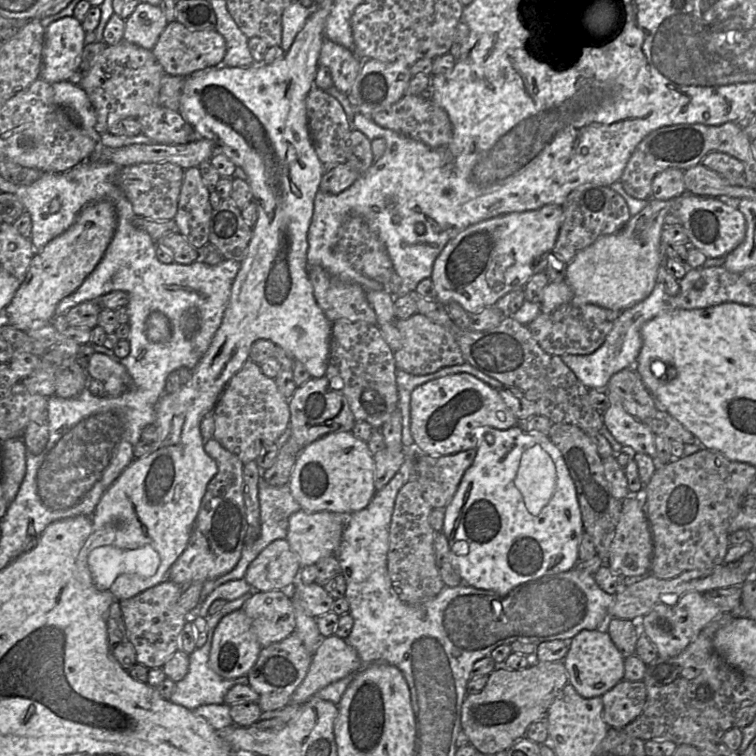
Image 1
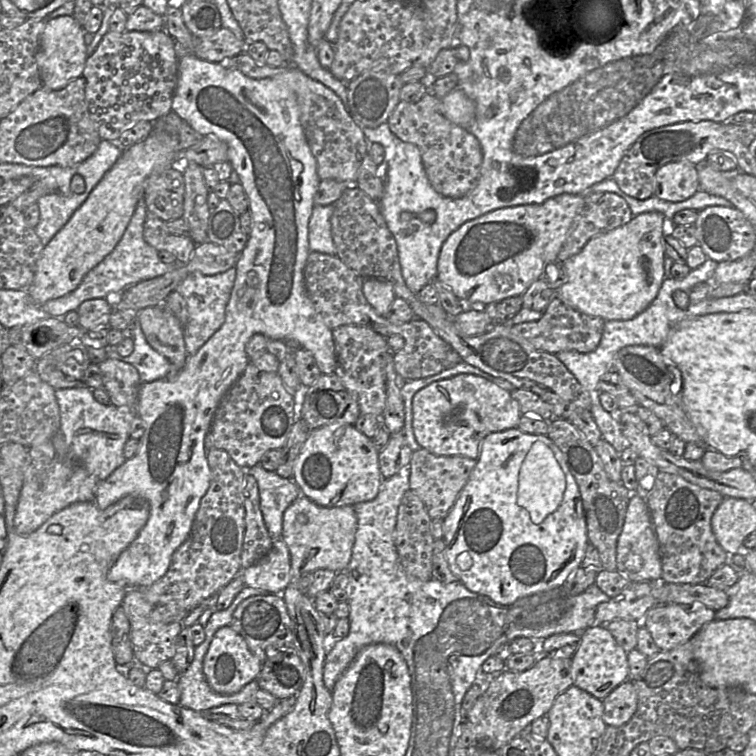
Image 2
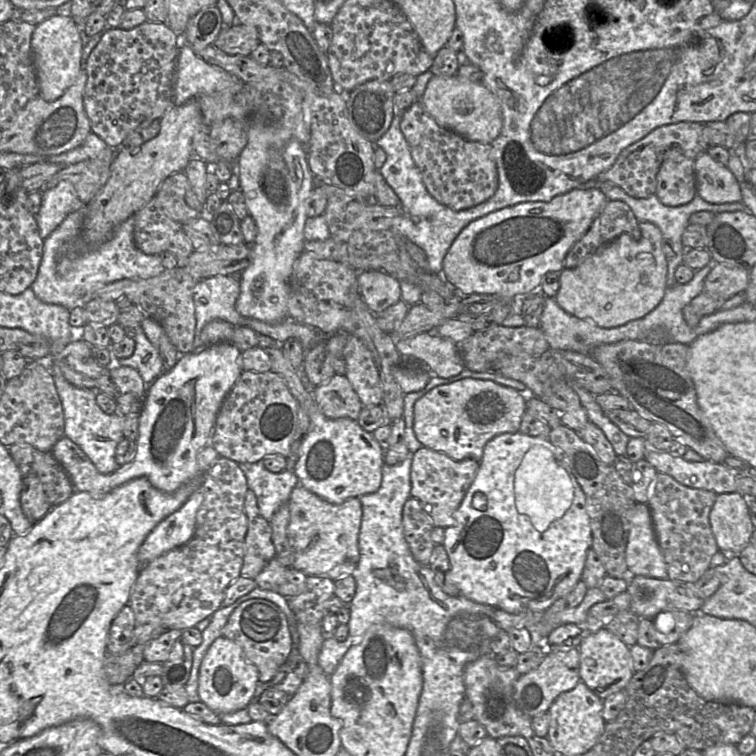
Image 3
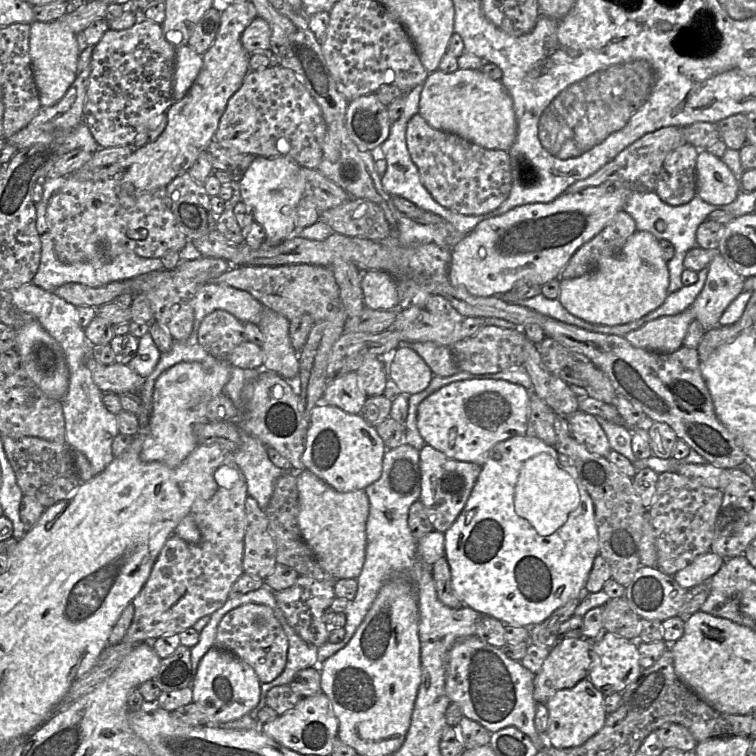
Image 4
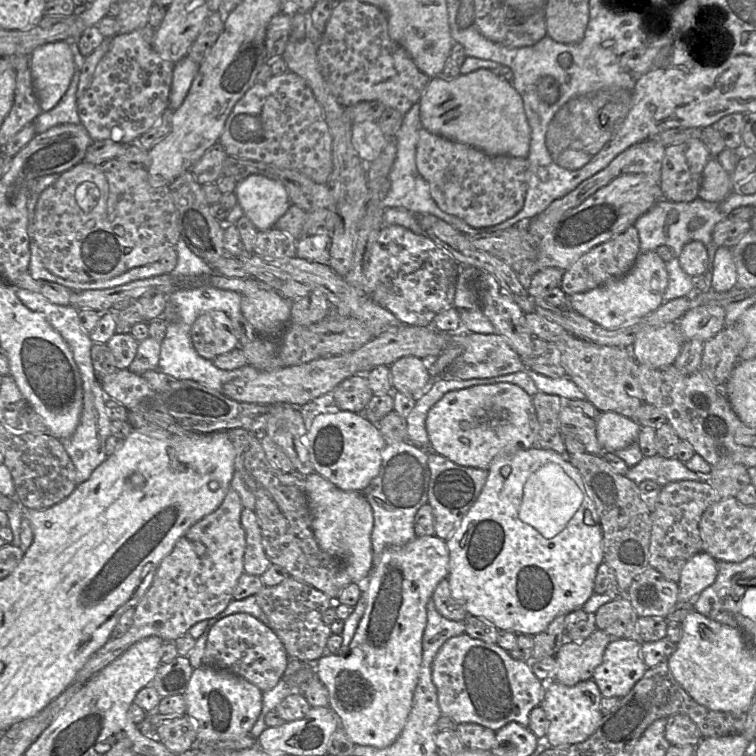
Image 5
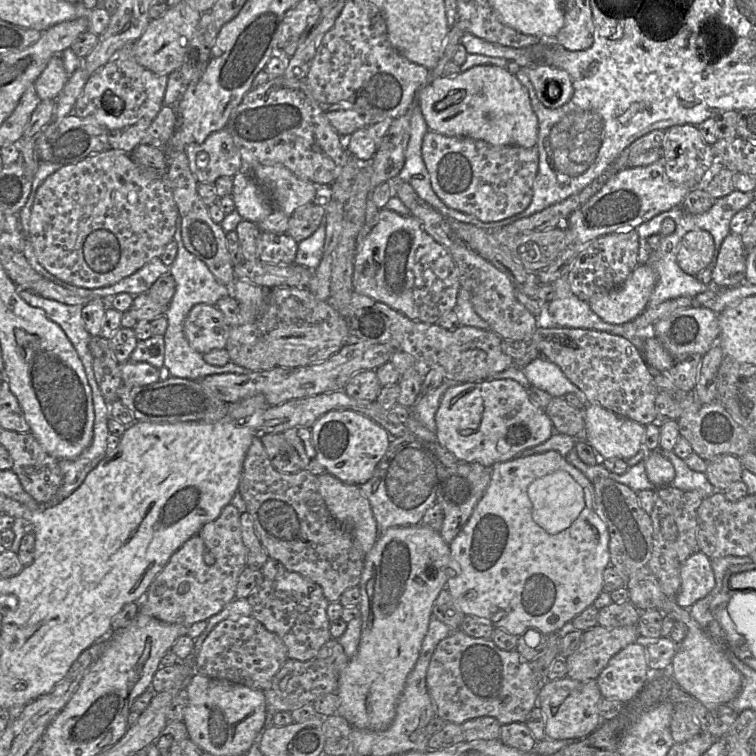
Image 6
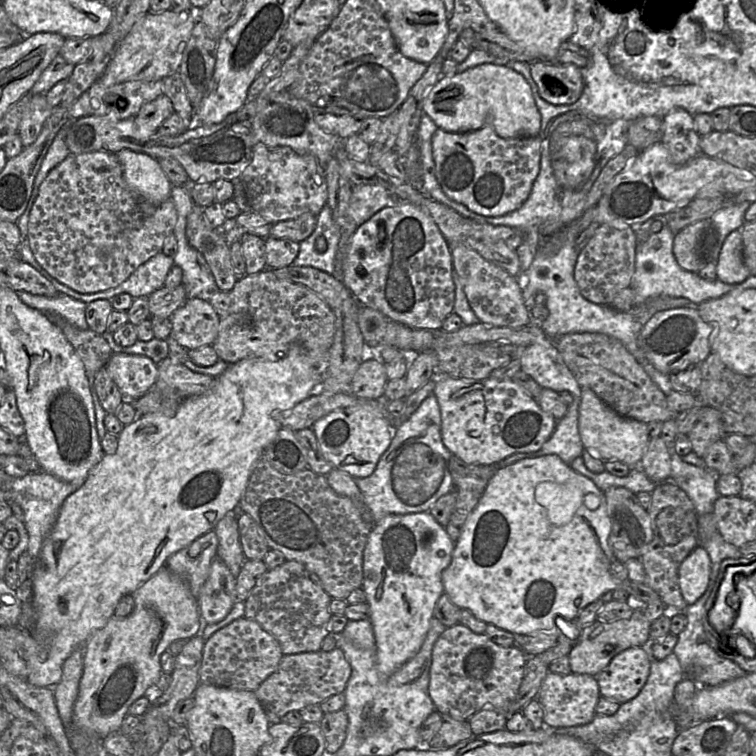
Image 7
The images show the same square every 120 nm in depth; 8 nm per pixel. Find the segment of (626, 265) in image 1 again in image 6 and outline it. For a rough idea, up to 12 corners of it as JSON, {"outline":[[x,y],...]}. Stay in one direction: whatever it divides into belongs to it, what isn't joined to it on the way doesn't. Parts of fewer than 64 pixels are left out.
{"outline":[[640,264],[620,287],[586,302],[625,324],[647,309],[655,271]]}

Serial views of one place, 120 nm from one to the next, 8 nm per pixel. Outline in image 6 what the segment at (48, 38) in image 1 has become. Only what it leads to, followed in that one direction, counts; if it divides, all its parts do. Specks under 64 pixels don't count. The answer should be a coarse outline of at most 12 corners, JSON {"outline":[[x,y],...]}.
{"outline":[[53,56],[34,82],[40,99],[56,100],[69,75]]}

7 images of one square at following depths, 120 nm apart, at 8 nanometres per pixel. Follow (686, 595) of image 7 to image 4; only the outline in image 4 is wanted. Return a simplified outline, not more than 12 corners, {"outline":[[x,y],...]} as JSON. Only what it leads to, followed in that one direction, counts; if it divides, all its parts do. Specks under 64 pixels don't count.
{"outline":[[704,553],[673,578],[689,590],[709,582],[724,559]]}

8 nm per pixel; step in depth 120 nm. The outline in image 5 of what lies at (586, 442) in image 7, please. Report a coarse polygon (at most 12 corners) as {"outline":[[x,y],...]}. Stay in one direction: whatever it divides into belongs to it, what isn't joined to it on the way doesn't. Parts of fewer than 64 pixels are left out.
{"outline":[[600,412],[596,435],[603,452],[637,442],[641,426],[615,412]]}

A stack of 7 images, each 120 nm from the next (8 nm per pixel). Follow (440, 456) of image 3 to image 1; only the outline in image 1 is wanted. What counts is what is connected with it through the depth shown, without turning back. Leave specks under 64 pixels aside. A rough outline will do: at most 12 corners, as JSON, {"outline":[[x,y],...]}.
{"outline":[[477,449],[419,452],[412,479],[433,509],[445,509]]}

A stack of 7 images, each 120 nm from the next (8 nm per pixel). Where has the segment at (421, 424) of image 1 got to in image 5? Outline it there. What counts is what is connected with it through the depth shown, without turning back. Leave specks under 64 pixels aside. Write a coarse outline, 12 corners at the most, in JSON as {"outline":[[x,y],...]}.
{"outline":[[508,382],[449,391],[430,451],[488,470],[534,447],[532,397]]}

